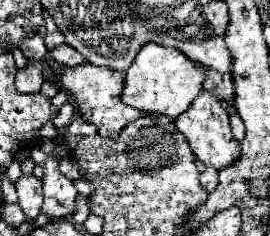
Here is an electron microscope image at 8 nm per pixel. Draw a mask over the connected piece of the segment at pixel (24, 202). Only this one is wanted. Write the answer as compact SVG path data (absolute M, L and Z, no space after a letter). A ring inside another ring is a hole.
M22 174L16 180L16 192L18 192L18 204L28 216L28 220L34 220L40 216L42 206L42 180L34 174Z

